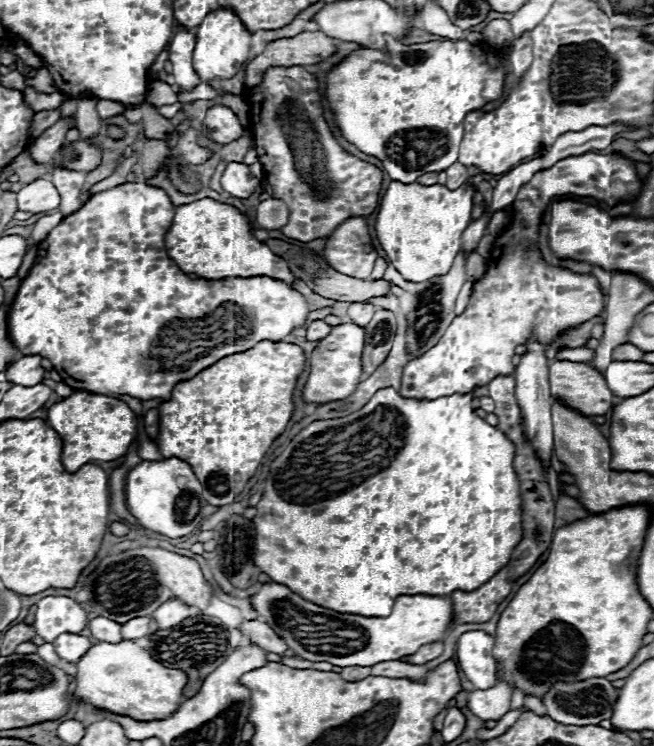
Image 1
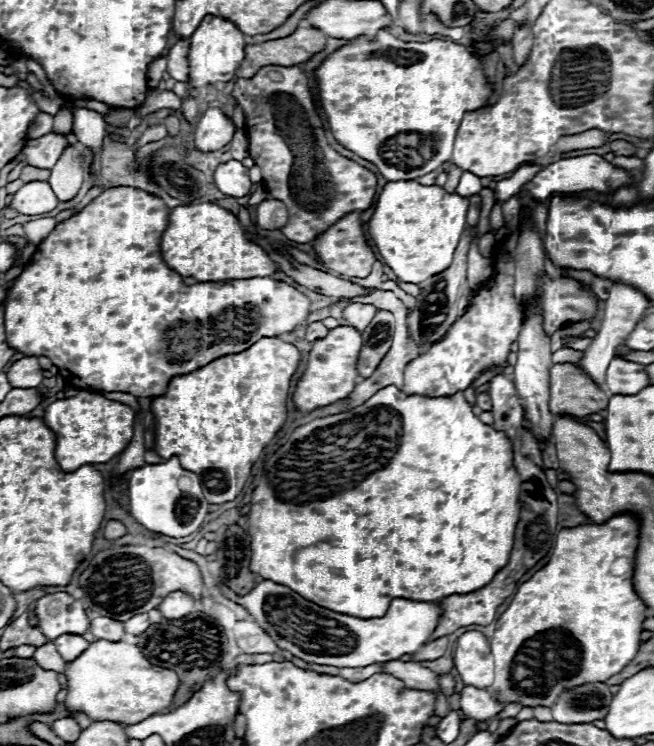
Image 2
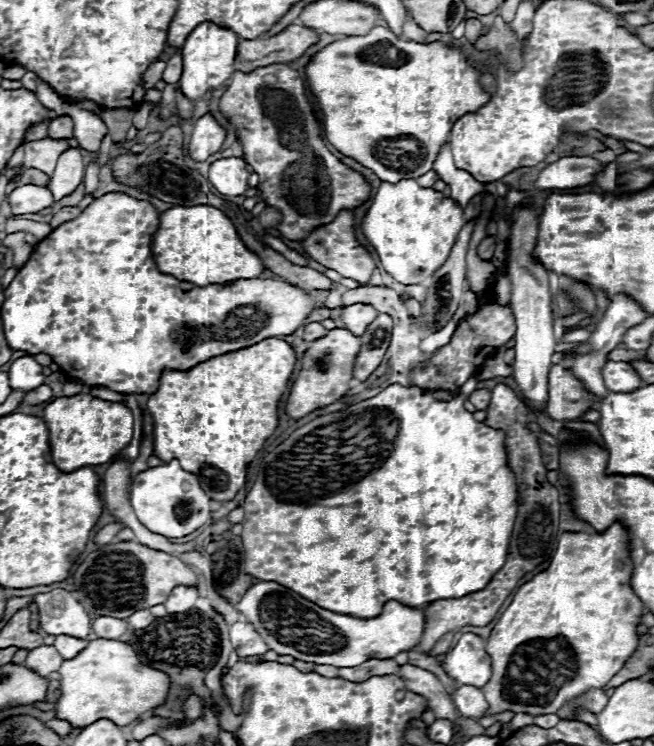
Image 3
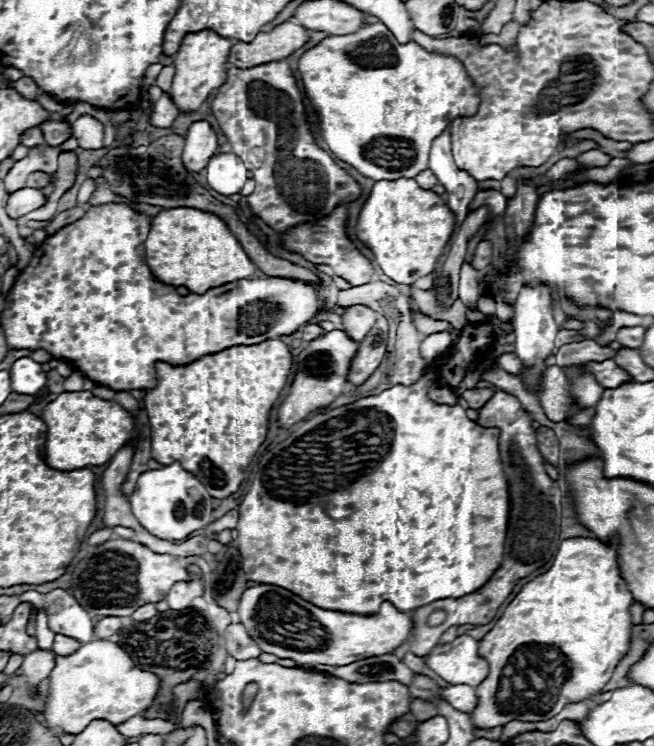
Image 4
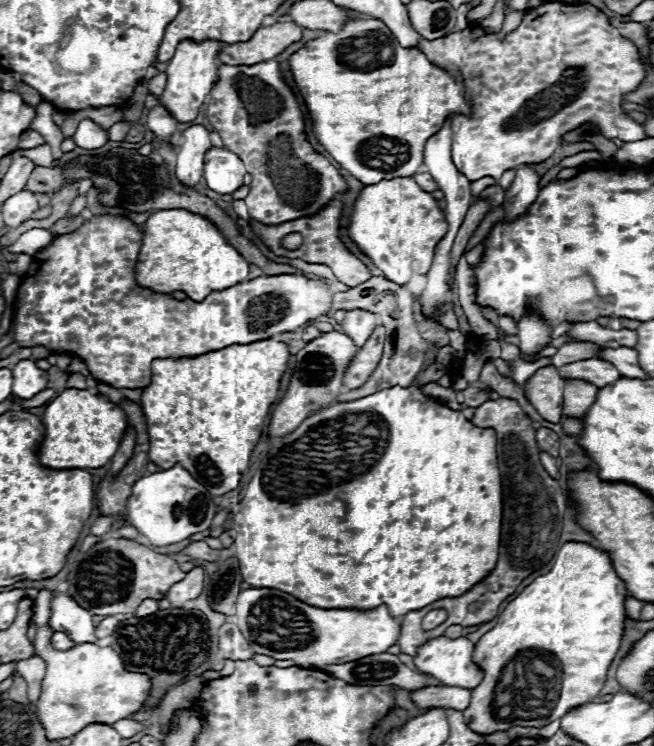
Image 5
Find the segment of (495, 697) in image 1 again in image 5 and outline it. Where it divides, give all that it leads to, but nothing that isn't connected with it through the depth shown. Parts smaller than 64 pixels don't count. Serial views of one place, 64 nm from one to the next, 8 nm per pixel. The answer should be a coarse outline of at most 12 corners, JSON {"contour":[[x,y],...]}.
{"contour":[[430,686],[410,692],[420,708],[466,710],[470,690]]}

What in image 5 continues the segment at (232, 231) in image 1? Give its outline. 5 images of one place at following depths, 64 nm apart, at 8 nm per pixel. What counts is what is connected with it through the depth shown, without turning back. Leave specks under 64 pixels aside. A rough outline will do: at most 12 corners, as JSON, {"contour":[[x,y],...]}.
{"contour":[[158,210],[136,280],[192,300],[250,264],[204,216]]}

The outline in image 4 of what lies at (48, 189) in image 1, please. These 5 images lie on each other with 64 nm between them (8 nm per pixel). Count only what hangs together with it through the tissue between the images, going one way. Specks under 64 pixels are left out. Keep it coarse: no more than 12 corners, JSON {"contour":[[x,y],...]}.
{"contour":[[38,188],[8,196],[6,214],[20,218],[48,202]]}

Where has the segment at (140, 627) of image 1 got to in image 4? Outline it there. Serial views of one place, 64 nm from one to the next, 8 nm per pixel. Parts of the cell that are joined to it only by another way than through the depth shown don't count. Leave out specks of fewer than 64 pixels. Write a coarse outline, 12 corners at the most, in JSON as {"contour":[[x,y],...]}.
{"contour":[[154,604],[132,614],[134,622],[146,622],[156,616]]}

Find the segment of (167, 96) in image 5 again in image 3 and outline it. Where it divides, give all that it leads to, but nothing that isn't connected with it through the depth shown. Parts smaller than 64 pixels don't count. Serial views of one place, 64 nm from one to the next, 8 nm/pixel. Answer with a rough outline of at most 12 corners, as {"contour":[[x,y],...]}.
{"contour":[[214,22],[182,46],[190,100],[234,74],[238,34]]}

